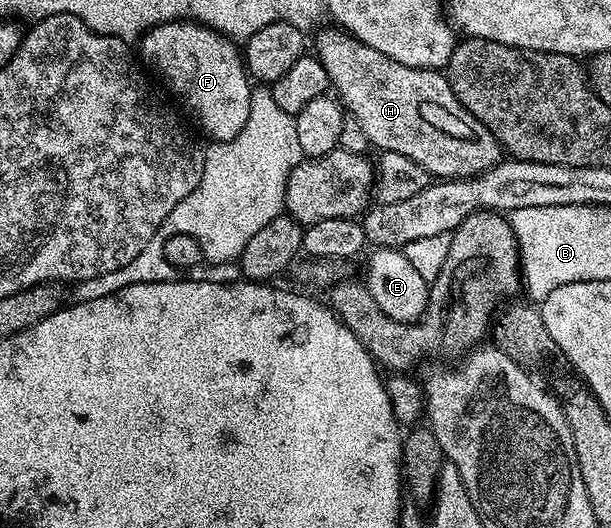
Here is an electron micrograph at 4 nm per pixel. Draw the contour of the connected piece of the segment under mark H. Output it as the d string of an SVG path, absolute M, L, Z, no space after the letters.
M333 28L318 42L316 57L328 72L333 93L347 114L356 116L375 151L400 152L416 160L438 180L473 178L491 170L503 157L497 140L456 100L442 70L408 68L341 28Z

